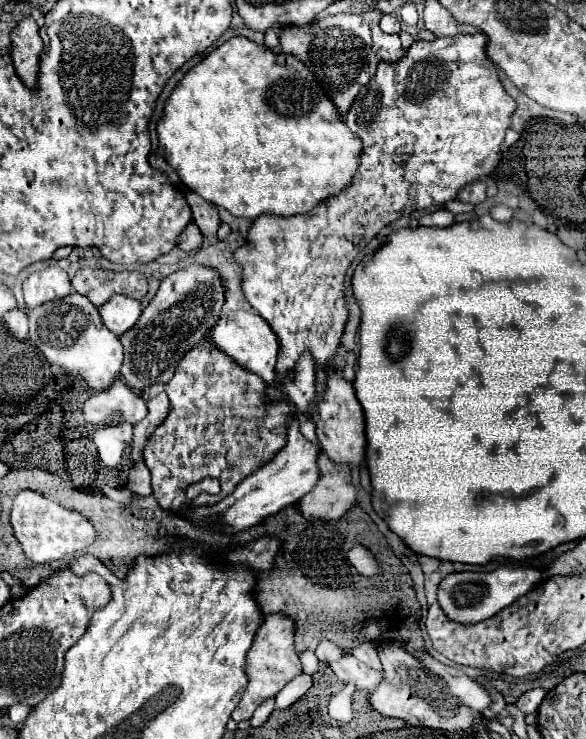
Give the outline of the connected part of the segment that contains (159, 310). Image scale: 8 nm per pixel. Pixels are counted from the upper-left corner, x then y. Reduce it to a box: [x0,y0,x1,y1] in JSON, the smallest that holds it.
[120,263,224,391]

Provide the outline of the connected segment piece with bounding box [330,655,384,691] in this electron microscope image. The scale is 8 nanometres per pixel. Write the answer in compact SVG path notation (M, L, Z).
M346 655L344 659L330 663L330 669L342 683L354 683L356 689L362 689L362 691L376 689L376 685L380 685L380 679L384 679L380 671L366 667L354 655Z

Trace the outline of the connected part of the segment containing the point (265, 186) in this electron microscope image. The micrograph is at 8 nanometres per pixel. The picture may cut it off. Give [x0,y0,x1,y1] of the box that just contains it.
[158,37,362,219]

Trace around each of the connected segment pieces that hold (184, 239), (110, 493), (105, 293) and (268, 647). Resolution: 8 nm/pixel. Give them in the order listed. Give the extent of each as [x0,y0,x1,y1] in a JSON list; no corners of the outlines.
[[176,223,204,251],[100,485,136,505],[72,269,148,307],[232,613,300,723]]

